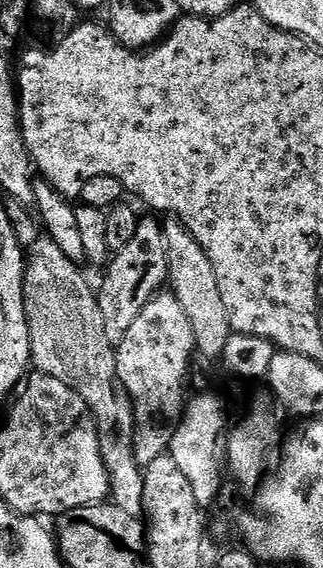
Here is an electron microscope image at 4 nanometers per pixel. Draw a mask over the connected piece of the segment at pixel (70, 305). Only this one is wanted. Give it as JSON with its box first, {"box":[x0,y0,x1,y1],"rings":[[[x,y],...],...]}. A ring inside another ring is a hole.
{"box":[25,237,144,519],"rings":[[[38,237],[33,247],[28,248],[25,265],[25,316],[31,341],[29,354],[32,366],[38,371],[55,377],[55,381],[63,381],[77,396],[84,401],[88,414],[97,424],[95,430],[103,457],[103,465],[107,465],[109,478],[109,499],[116,507],[123,509],[131,517],[141,519],[143,509],[143,477],[144,470],[135,461],[135,437],[137,436],[137,418],[133,415],[133,404],[128,395],[121,390],[117,382],[117,352],[114,344],[110,343],[103,329],[103,317],[97,304],[94,288],[89,288],[82,268],[72,263],[48,237]]]}

